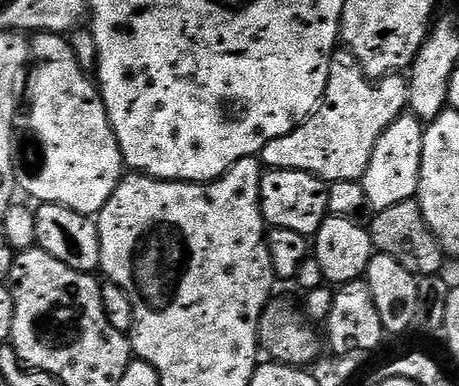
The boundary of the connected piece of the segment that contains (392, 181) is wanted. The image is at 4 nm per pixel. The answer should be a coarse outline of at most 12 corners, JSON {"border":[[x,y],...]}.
{"border":[[398,116],[361,178],[374,212],[417,197],[424,124]]}

